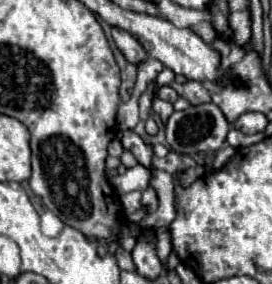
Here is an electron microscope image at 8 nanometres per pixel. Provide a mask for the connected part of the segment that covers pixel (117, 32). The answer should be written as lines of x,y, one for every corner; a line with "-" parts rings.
113,27
111,29
111,35
113,35
113,41
115,41
117,49
125,55
125,59
129,63
135,63
137,65
137,63
141,63
147,57
145,49
141,47
141,43
131,33
127,33
127,31
119,29
119,27

